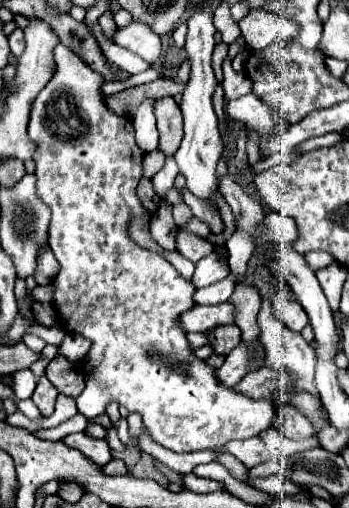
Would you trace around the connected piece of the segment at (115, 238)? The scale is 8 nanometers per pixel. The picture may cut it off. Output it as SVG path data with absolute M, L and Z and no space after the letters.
M57 45L53 55L57 69L33 103L29 139L37 145L33 153L37 165L37 193L53 213L49 225L49 247L61 265L51 283L53 307L67 333L91 341L91 349L83 361L85 389L77 397L77 409L87 419L93 419L103 415L111 401L117 401L131 413L139 413L147 433L171 451L203 451L221 447L233 439L259 435L271 427L271 421L275 421L275 409L279 409L279 403L275 397L251 399L243 393L235 393L233 387L225 387L215 377L215 369L207 365L207 361L195 355L187 341L187 333L179 327L179 317L187 309L195 307L193 295L197 287L159 251L137 245L129 233L133 219L145 219L151 225L155 217L153 211L143 207L137 195L137 185L143 179L145 153L135 143L131 119L115 115L107 107L105 93L101 91L101 85L105 83L101 73L95 73L65 45Z

